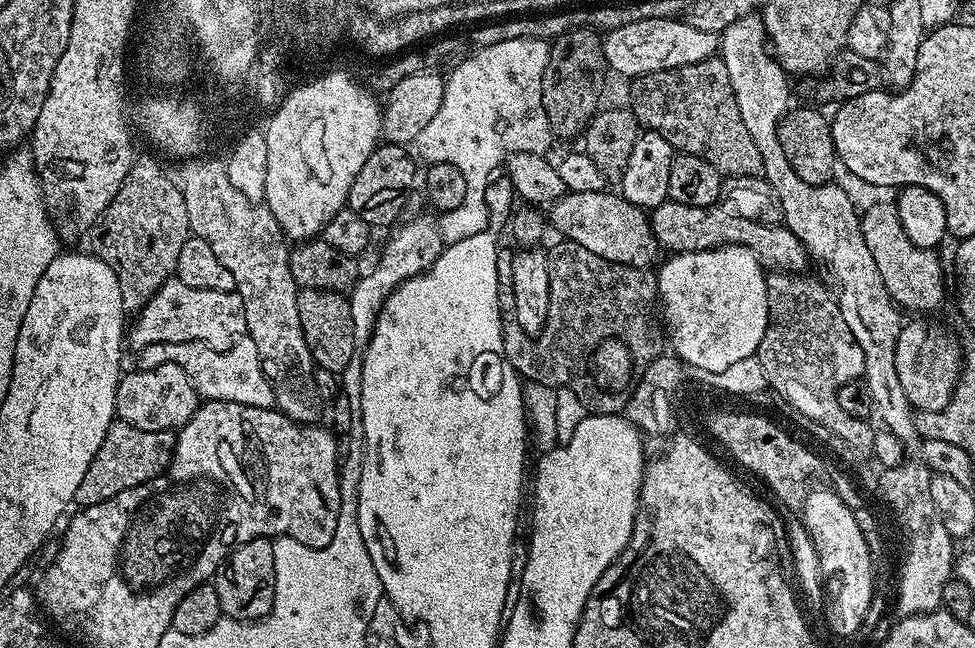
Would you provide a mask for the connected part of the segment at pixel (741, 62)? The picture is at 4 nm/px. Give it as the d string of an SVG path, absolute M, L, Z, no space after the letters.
M749 14L740 16L730 26L726 26L724 32L718 36L718 56L726 62L726 74L730 74L730 86L734 86L734 94L738 102L738 111L742 113L742 122L746 125L746 130L750 130L750 138L754 138L754 143L762 153L762 166L764 167L764 179L770 182L774 194L778 194L778 202L782 206L782 221L785 228L789 228L804 244L804 249L808 251L809 257L813 261L821 260L828 267L830 275L836 279L836 284L840 287L838 301L840 304L842 317L846 318L846 323L850 326L850 334L862 346L864 355L864 375L863 381L868 384L869 392L872 395L875 415L880 415L880 420L885 429L892 431L905 446L911 446L918 440L915 428L914 409L912 403L906 398L906 390L902 390L902 381L898 378L898 366L894 358L894 346L898 342L898 334L902 327L901 309L890 298L886 286L882 282L882 274L878 274L878 266L870 254L870 248L866 246L866 240L862 238L860 230L861 213L856 212L852 205L852 200L848 197L848 192L844 188L839 188L836 182L827 184L811 184L802 182L798 174L794 174L794 166L786 162L786 154L782 150L782 142L778 142L778 130L780 120L790 111L788 104L788 83L790 77L776 57L770 51L768 33L764 30L763 19L759 15Z

